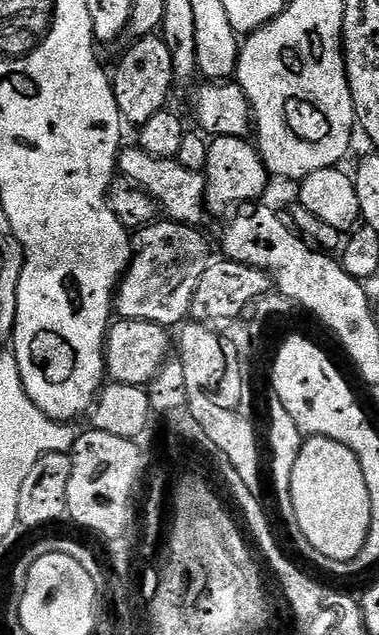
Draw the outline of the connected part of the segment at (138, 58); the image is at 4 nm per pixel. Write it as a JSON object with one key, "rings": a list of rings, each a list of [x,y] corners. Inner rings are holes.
{"rings":[[[152,34],[141,36],[134,41],[135,44],[119,60],[115,72],[113,68],[113,83],[115,86],[115,97],[119,112],[128,125],[138,126],[149,122],[153,114],[164,111],[168,107],[167,99],[171,96],[171,84],[176,83],[175,71],[173,70],[173,54],[169,54],[169,46],[165,46],[162,35]]]}

